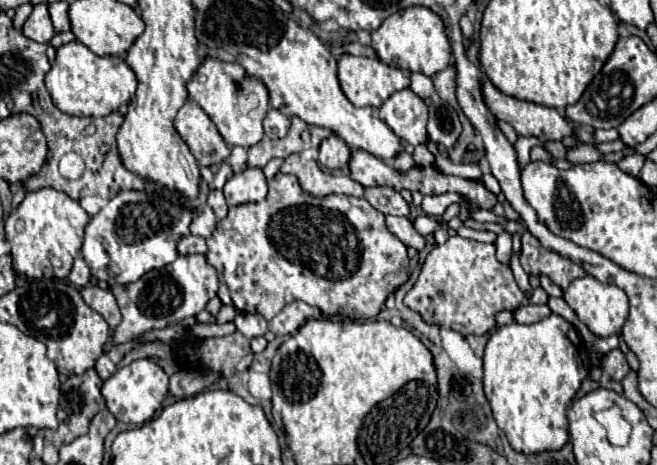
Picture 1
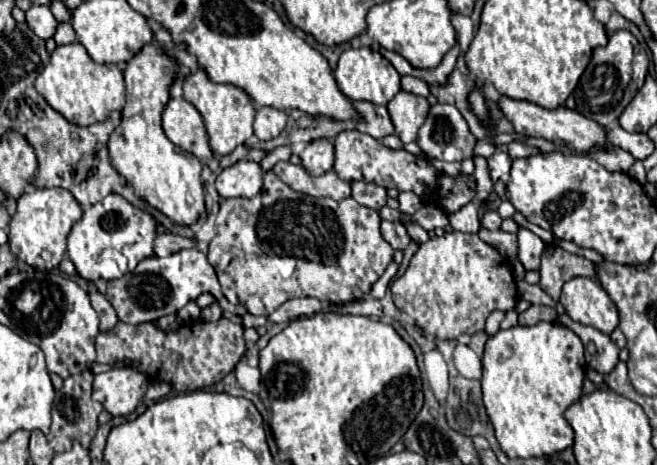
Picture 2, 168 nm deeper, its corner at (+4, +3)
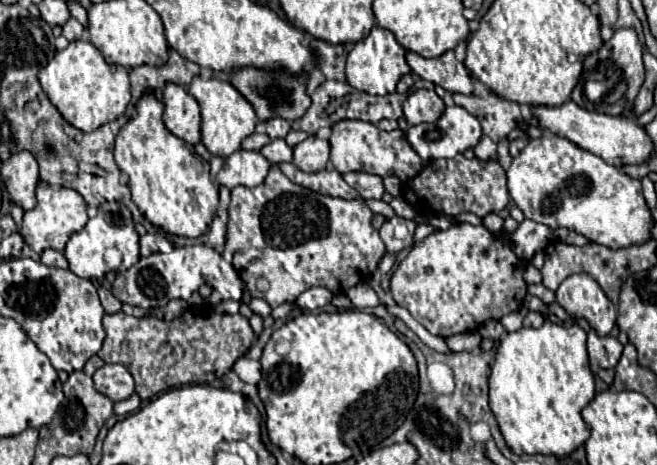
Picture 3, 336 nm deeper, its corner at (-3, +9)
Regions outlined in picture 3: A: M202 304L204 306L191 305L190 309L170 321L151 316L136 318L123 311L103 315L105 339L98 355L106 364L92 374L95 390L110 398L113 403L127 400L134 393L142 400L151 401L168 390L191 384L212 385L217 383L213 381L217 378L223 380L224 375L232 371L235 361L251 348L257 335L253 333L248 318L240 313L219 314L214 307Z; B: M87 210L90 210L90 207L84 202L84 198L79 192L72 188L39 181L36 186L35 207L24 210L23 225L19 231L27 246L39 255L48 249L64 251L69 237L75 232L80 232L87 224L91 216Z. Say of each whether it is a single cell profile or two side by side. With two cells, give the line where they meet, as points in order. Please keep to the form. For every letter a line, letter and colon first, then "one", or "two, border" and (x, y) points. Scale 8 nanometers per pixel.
A: two, border (106, 363), (121, 363), (132, 375), (135, 392)
B: one

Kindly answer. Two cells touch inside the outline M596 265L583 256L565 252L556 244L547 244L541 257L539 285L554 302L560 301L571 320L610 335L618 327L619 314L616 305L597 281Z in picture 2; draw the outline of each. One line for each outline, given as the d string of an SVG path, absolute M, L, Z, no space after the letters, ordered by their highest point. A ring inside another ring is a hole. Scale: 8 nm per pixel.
M547 244L539 268L540 288L557 302L567 280L576 277L597 279L596 265L583 256L565 252L556 244Z
M576 277L567 280L559 301L574 322L592 326L606 335L610 335L618 327L616 305L597 279Z

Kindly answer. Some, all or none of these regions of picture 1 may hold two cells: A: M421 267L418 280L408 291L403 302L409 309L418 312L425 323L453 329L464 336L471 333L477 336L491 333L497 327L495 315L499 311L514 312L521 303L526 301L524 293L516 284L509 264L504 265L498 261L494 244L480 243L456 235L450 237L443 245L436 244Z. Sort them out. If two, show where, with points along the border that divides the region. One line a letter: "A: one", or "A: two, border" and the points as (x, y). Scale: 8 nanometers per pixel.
A: one

